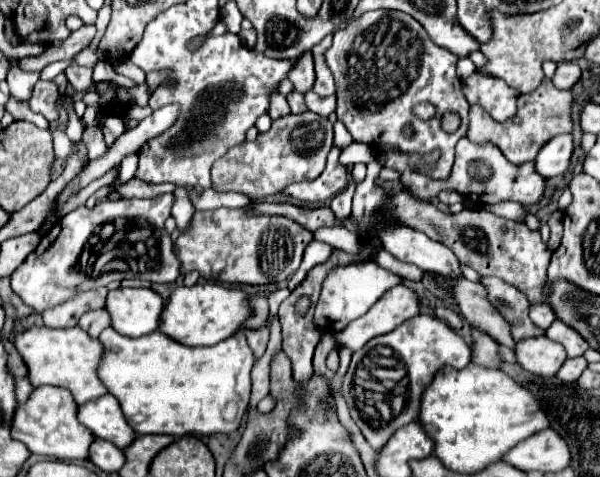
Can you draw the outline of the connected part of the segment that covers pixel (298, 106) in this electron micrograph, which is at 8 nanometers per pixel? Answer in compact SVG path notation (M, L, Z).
M295 89L287 95L287 103L291 107L291 113L303 113L303 111L307 111L307 107L303 105L303 95L299 91L295 91Z

